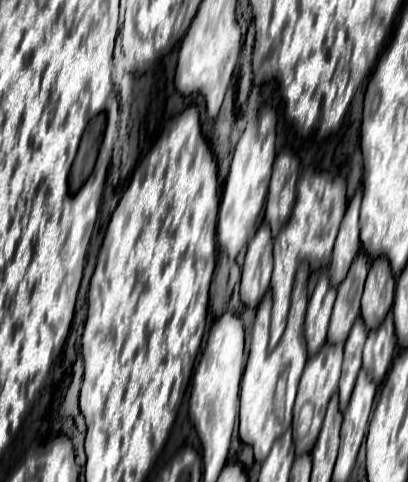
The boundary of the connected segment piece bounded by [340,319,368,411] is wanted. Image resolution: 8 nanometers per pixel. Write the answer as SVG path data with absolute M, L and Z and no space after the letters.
M358 319L344 345L344 365L342 365L342 379L340 379L340 411L348 407L356 377L362 369L362 349L364 349L366 335L368 333L366 333L364 321Z

